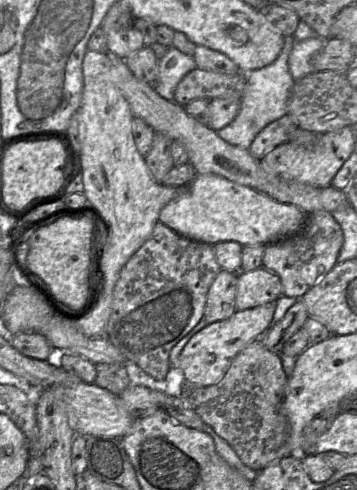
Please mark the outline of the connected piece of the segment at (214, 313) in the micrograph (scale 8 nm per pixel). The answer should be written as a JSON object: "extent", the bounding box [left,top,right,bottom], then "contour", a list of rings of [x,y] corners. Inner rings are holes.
{"extent":[204,269,237,324],"contour":[[[222,269],[212,282],[204,310],[207,324],[228,319],[237,311],[237,274]]]}

